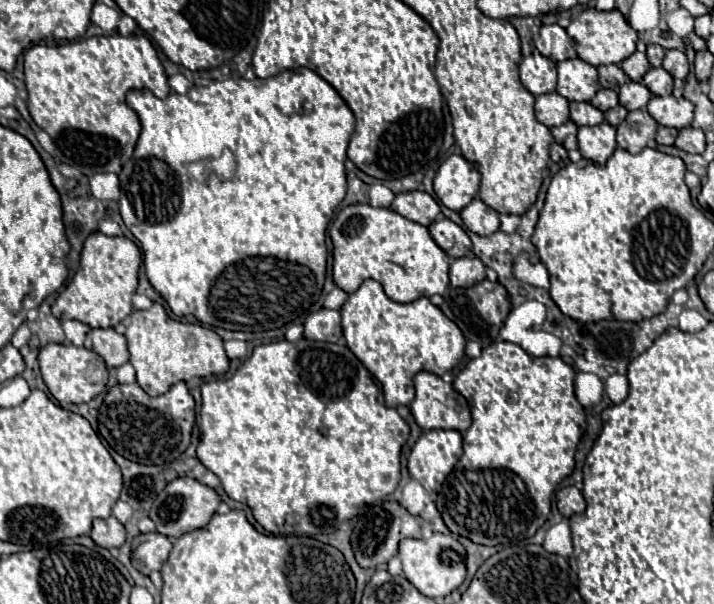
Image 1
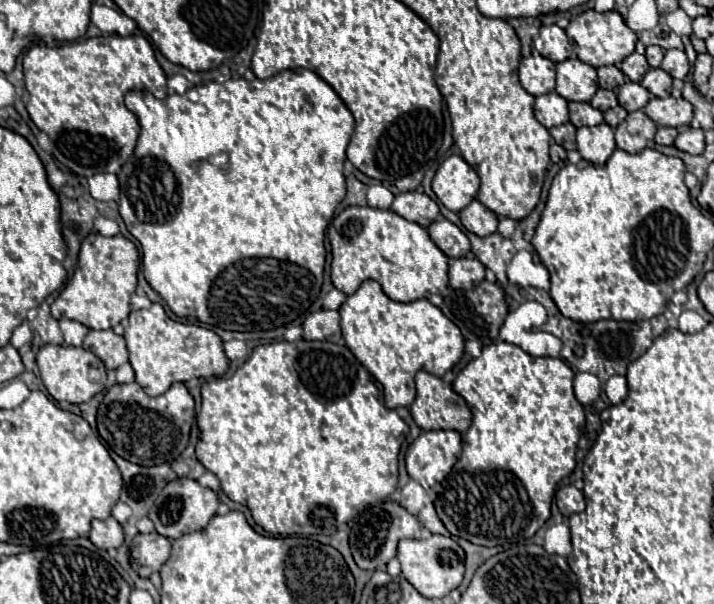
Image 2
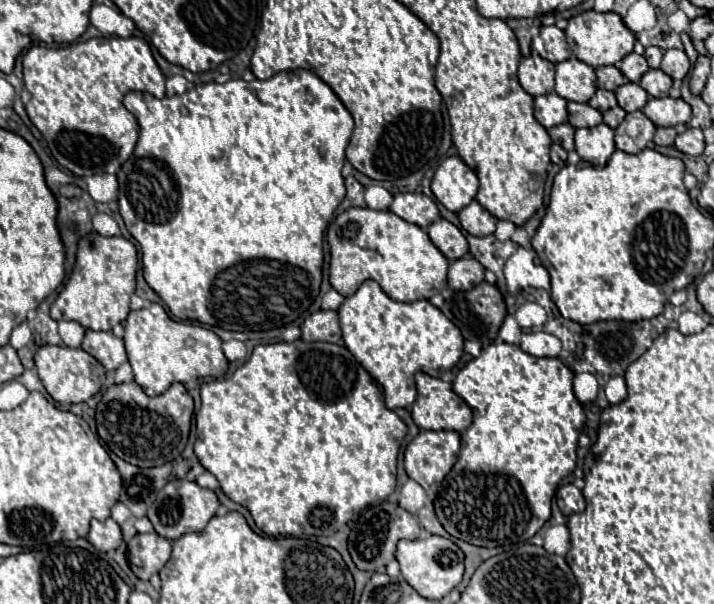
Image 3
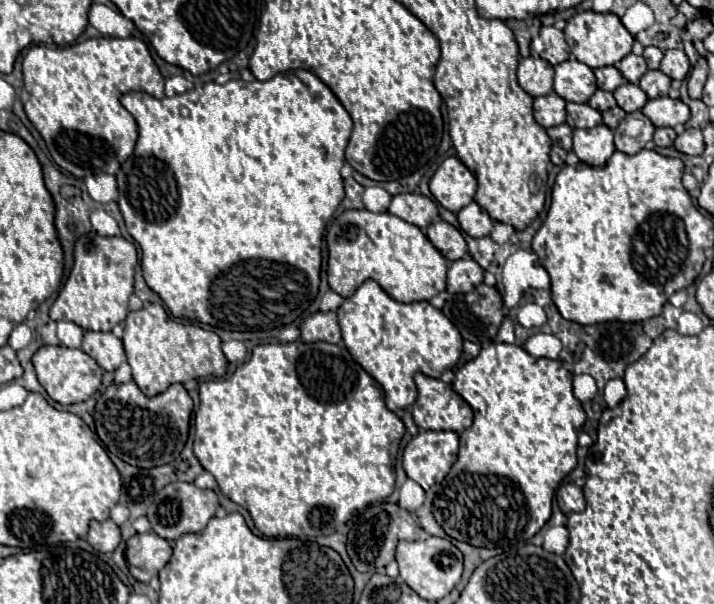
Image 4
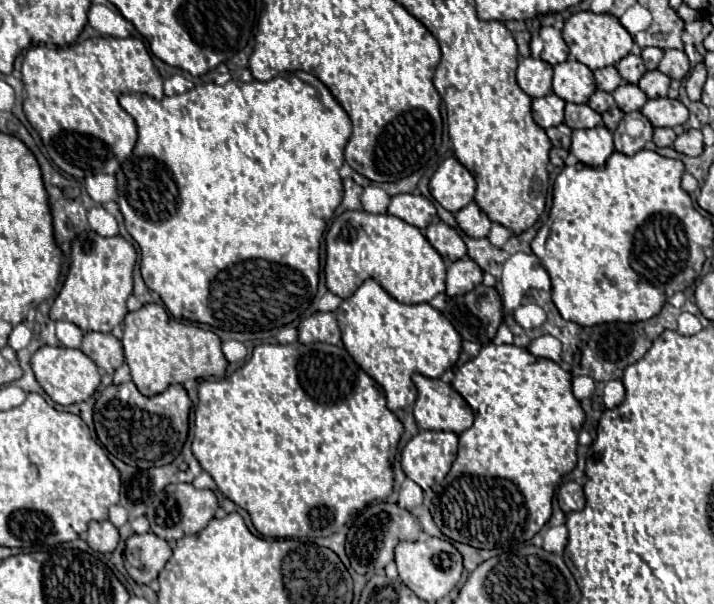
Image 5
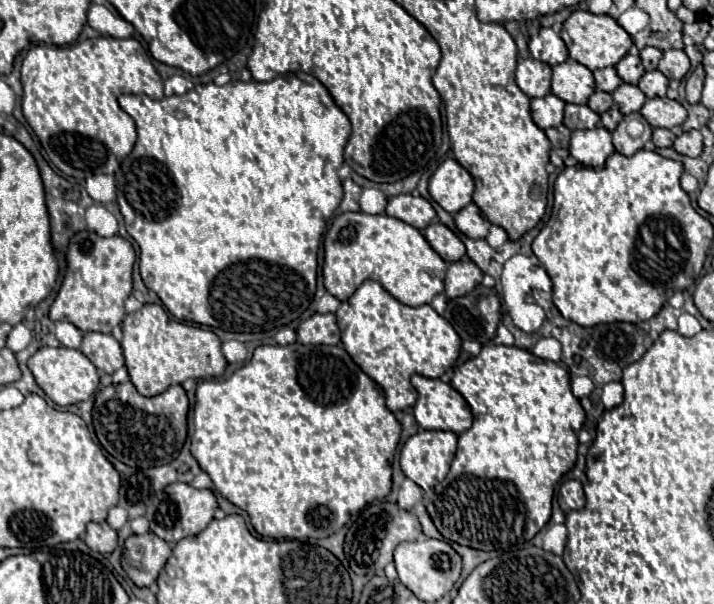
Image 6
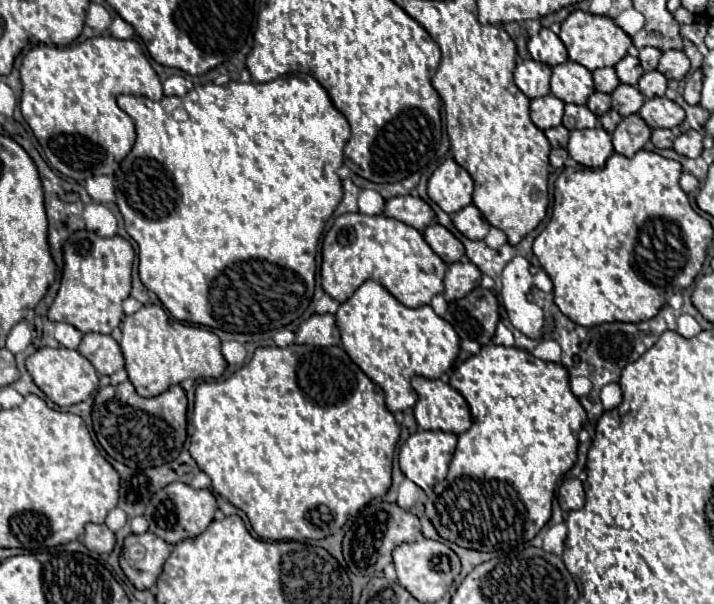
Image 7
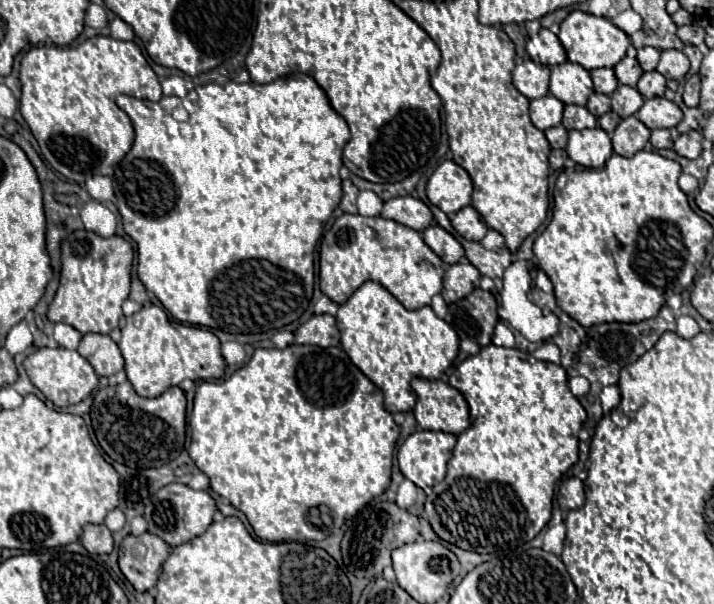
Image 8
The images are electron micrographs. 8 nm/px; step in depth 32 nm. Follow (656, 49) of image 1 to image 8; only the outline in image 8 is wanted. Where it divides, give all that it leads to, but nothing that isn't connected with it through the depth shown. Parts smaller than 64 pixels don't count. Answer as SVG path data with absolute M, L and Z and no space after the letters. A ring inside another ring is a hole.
M646 46L646 48L640 48L640 50L638 50L638 62L640 62L640 66L642 66L642 70L644 70L644 72L656 70L658 60L660 60L660 50L650 48L650 46Z

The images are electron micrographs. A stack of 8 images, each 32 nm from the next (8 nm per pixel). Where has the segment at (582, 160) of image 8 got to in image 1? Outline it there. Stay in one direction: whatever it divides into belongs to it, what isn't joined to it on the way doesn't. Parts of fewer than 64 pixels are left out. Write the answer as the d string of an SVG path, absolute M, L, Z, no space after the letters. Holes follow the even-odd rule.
M608 122L598 126L582 126L578 130L578 148L584 158L604 164L616 150L616 128Z

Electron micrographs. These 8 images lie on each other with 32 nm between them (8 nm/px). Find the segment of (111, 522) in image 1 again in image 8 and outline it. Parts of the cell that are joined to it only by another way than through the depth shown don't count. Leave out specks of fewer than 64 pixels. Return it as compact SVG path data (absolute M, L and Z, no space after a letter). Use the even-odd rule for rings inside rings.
M86 524L80 542L92 554L110 554L114 548L112 532L104 524Z

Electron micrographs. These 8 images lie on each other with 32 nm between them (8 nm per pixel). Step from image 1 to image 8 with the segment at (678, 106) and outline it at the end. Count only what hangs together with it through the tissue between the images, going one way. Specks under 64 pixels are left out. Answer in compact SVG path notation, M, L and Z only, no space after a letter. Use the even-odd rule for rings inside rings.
M650 98L644 102L644 106L636 112L636 116L650 128L674 128L682 120L682 110L666 100L666 98Z

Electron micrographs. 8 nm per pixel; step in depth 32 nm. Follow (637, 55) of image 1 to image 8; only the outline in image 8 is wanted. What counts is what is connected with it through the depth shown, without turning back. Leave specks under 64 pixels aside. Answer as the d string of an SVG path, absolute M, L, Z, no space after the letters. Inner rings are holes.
M622 58L616 66L614 66L614 72L616 72L616 78L620 84L628 84L628 86L636 86L638 78L642 76L642 68L638 64L636 58Z

